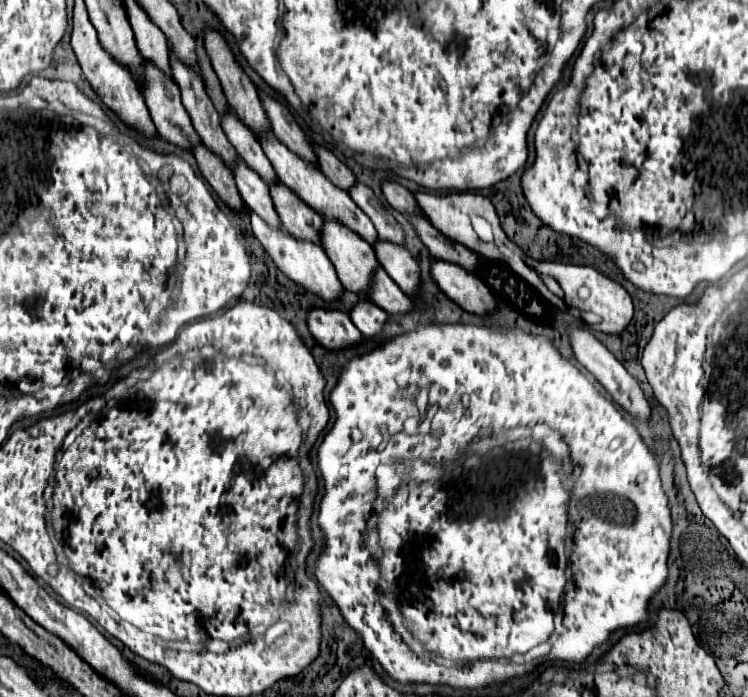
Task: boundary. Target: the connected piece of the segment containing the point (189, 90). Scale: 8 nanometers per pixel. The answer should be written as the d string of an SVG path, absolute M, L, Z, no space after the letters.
M170 54L170 60L172 60L172 74L176 76L176 84L182 92L182 104L184 104L186 112L190 114L196 132L200 134L200 138L208 146L208 150L212 150L226 164L226 168L232 170L232 166L238 160L236 150L228 142L228 138L220 126L220 116L218 116L212 100L208 98L204 84L200 82L198 74L194 74L188 66L180 64L180 60L176 60L176 56Z

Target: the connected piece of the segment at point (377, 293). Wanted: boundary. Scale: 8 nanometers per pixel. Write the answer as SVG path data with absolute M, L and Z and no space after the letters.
M378 268L376 270L376 276L374 276L374 282L372 282L372 290L368 294L368 298L384 308L388 314L398 314L398 316L404 316L404 312L412 312L414 308L414 302L412 298L408 298L396 284L394 280L384 272L384 268Z

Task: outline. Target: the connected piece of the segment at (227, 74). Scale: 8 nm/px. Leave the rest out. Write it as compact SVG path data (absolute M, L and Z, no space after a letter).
M208 30L208 32L206 32L206 50L208 50L210 58L212 58L214 72L218 74L218 78L220 78L220 82L222 82L224 94L226 94L228 104L230 104L230 108L234 110L234 114L240 116L240 120L256 134L256 138L260 138L262 134L268 134L268 132L270 132L270 120L268 120L268 116L266 116L266 110L264 110L262 100L260 100L260 96L258 96L258 90L256 90L256 86L250 82L250 78L244 74L244 70L240 68L240 64L234 60L234 56L232 56L232 52L230 52L226 40L222 38L222 34L218 34L218 32L214 32L214 30Z

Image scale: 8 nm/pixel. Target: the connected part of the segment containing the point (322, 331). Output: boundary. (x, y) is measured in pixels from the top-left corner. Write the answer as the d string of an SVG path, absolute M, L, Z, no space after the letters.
M312 308L308 314L308 328L314 338L328 350L344 350L364 342L350 316L340 310Z

